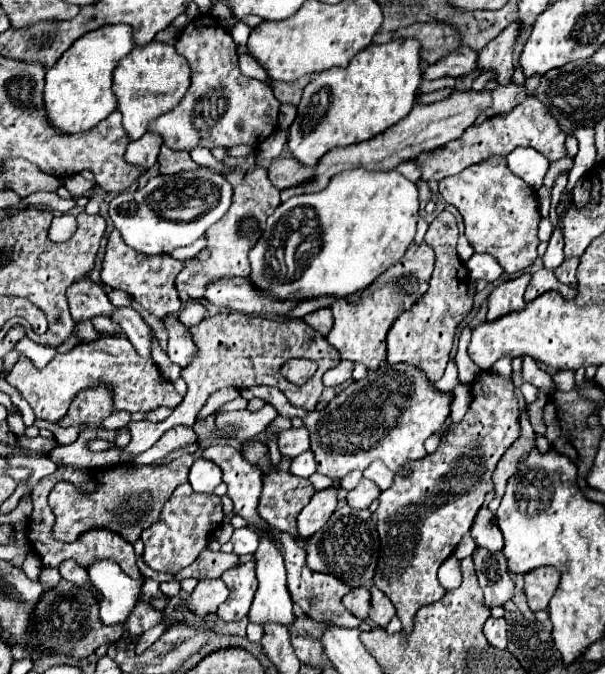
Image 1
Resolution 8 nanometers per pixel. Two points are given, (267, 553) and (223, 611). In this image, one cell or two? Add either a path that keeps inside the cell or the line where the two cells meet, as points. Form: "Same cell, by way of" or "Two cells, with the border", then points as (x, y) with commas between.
Two cells, with the border (248, 616), (250, 606), (252, 605), (255, 593), (258, 589), (255, 560), (253, 557)

